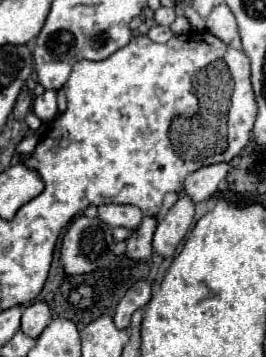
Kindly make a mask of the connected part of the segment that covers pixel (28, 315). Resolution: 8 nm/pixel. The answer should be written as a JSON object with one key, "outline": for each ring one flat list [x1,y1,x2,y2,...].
{"outline":[[33,302,23,310,21,318,21,332,27,334,29,338,37,338,45,326,51,322,51,312,45,302]]}

